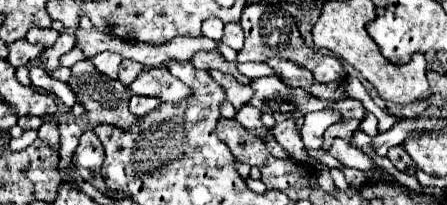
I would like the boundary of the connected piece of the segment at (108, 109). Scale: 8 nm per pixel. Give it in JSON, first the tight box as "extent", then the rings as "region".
{"extent":[68,60,136,128],"region":[[[90,60],[76,62],[70,70],[72,70],[72,76],[68,80],[68,86],[76,94],[78,102],[86,108],[86,116],[88,116],[88,122],[92,126],[112,124],[112,126],[120,126],[120,128],[130,128],[132,124],[136,124],[136,116],[132,116],[128,112],[130,92],[128,92],[128,88],[124,88],[124,84],[120,84],[118,80],[112,80],[112,78],[104,76],[102,72],[98,72]]]}

